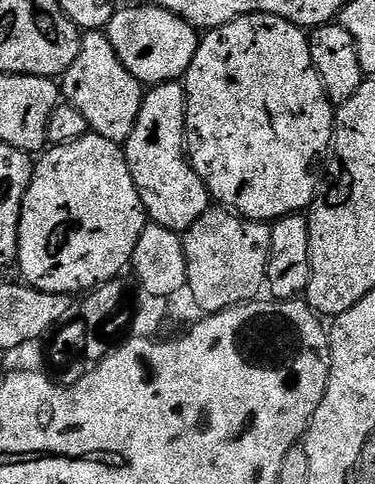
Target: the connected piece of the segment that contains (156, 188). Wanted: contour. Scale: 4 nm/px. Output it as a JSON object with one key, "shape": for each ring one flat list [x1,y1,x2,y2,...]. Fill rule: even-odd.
{"shape":[[168,81,152,86,142,96,139,107,139,119,129,138,123,142,125,158,131,167,131,179,139,191,139,199,145,208,146,218,152,224,165,227,179,234,184,234,211,207,211,198,203,179,190,165,185,147,185,87,181,81]]}

